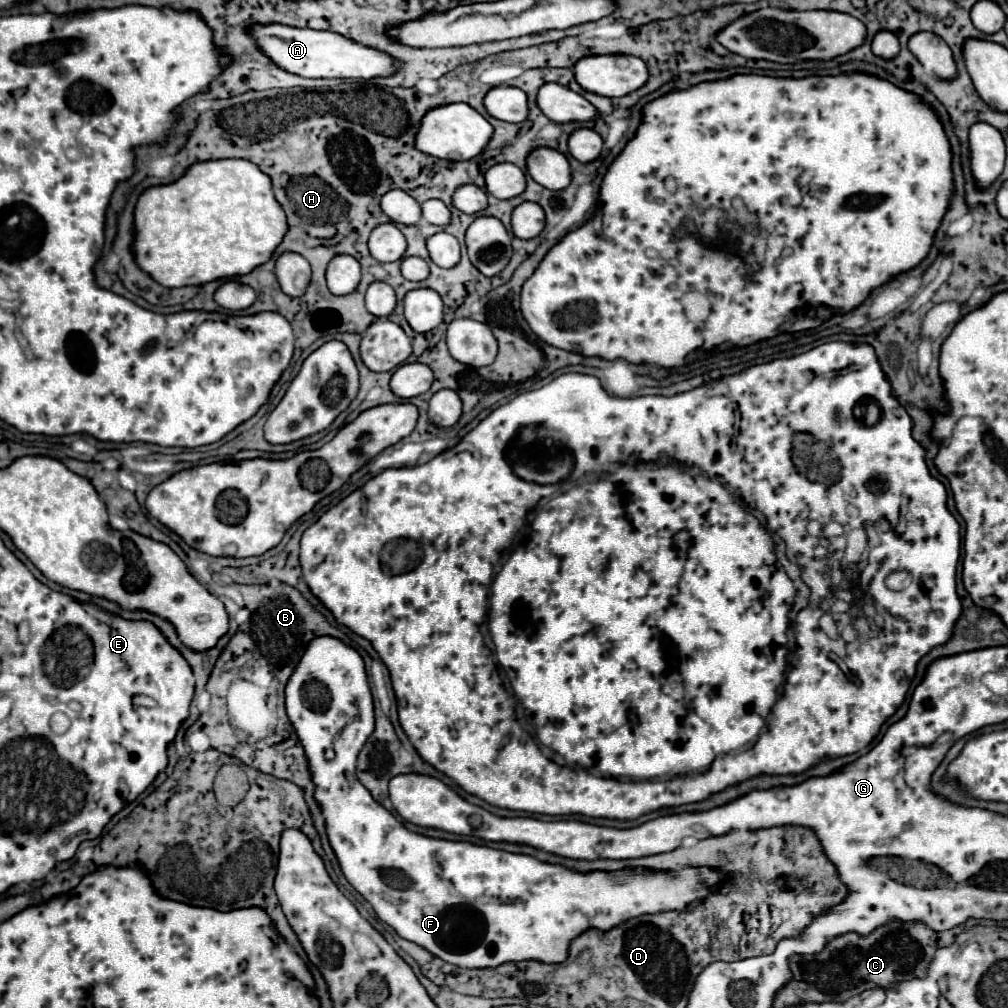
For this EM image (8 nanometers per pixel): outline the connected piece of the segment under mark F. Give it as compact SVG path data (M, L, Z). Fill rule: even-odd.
M321 635L307 645L303 659L285 687L285 707L309 759L317 785L315 799L323 809L327 837L345 879L399 937L417 943L447 963L471 969L499 967L527 959L563 963L563 959L567 959L567 943L587 931L587 927L607 931L607 927L615 927L615 923L623 923L623 919L633 919L635 915L679 911L679 907L687 907L687 903L695 903L695 899L703 899L703 895L711 891L711 887L703 887L703 883L719 883L719 875L715 875L711 867L683 867L683 871L675 871L675 875L659 875L659 871L615 871L615 875L589 871L583 875L563 865L543 863L533 855L509 853L469 841L425 837L405 829L381 803L375 803L355 775L357 755L373 733L373 697L361 655L337 637Z

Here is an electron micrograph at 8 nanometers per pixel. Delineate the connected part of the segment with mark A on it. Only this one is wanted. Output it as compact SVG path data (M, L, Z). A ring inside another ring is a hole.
M269 23L263 27L251 27L251 37L259 43L259 49L265 55L271 55L273 63L279 63L283 71L291 71L301 77L347 77L347 79L373 79L391 73L391 57L367 49L363 45L351 43L351 39L341 37L329 31L315 31L315 29L297 29L289 25L273 25Z

